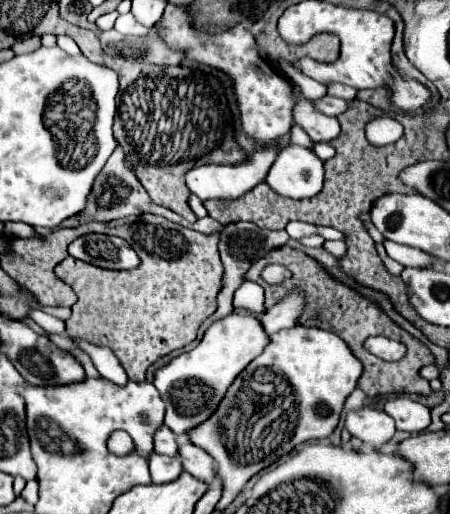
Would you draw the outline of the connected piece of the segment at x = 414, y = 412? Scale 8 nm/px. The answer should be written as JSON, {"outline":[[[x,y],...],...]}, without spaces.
{"outline":[[[399,394],[398,397],[384,405],[384,411],[394,417],[396,429],[418,433],[430,425],[430,409],[422,403],[410,398],[409,394]]]}

